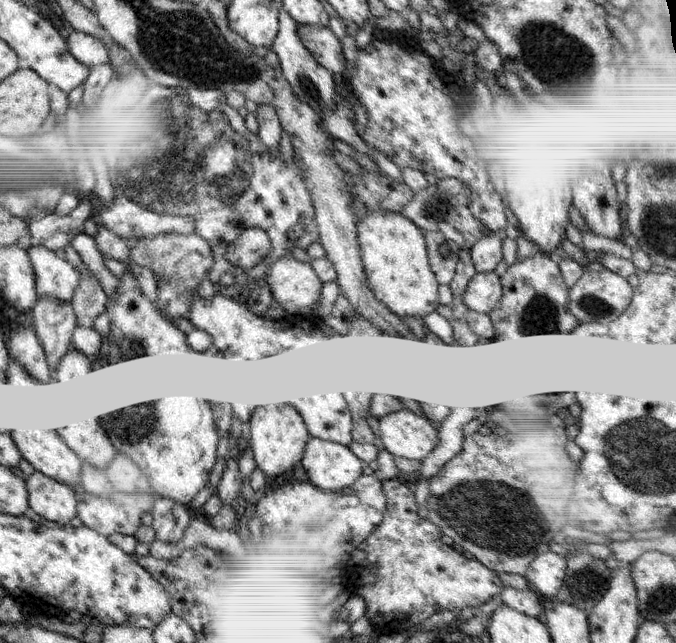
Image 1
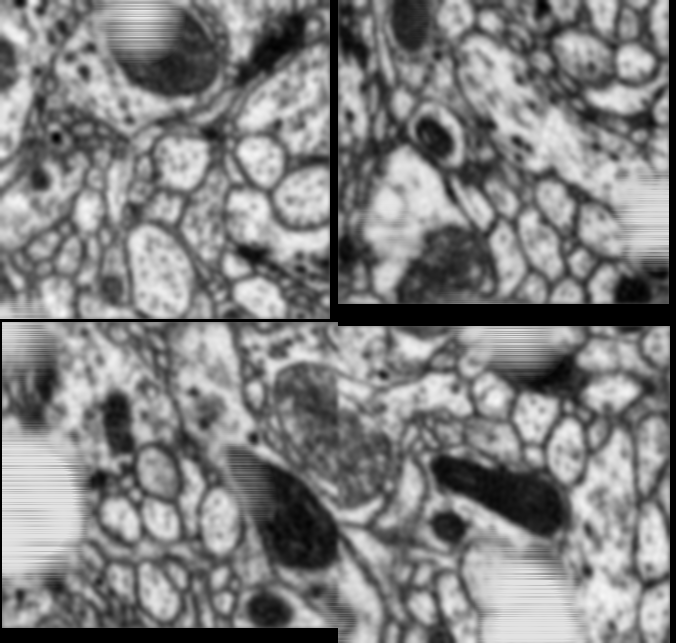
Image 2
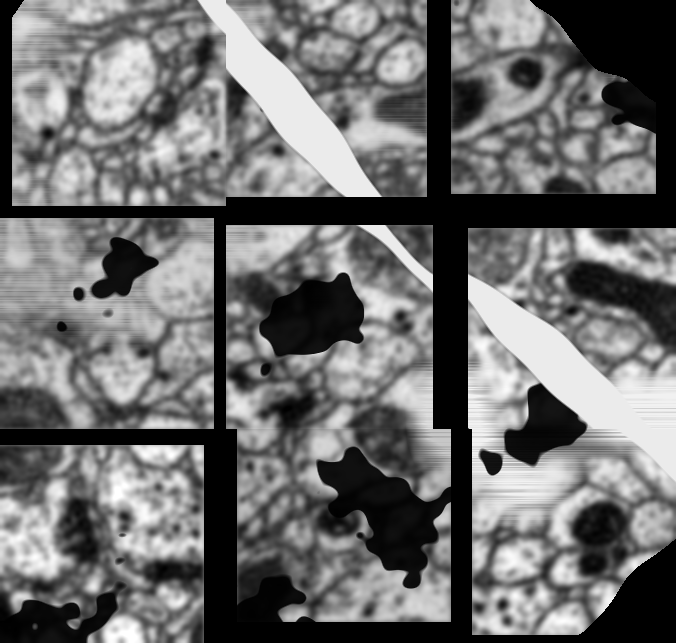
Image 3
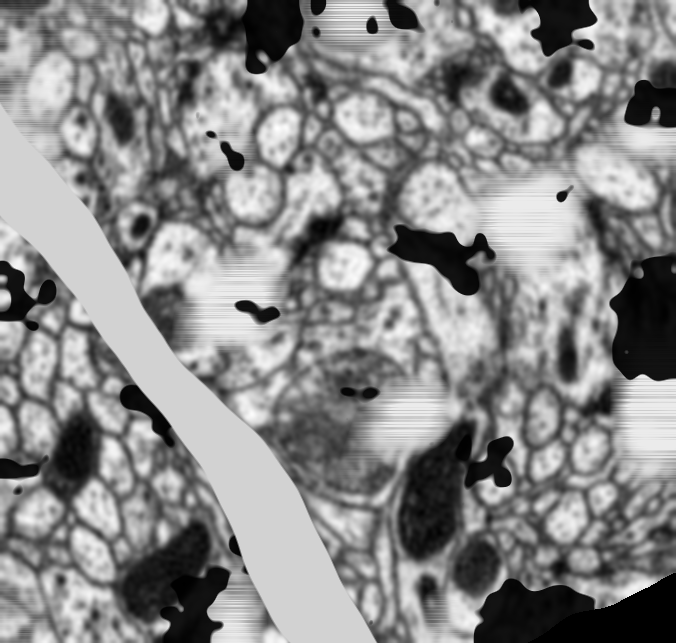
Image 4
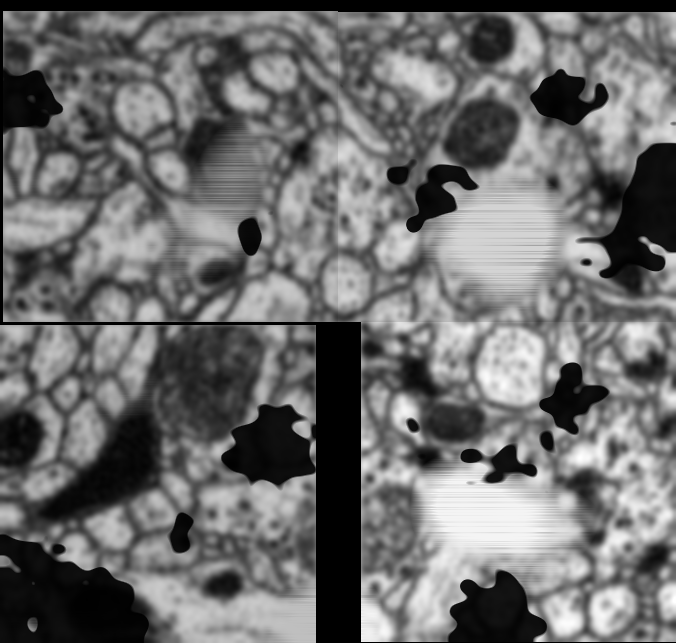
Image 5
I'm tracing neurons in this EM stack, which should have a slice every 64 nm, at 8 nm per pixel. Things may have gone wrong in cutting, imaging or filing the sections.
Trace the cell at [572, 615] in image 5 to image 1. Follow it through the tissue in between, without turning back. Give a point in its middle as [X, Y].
[304, 7]

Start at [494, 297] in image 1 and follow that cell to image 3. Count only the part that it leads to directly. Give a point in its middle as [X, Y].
[96, 267]

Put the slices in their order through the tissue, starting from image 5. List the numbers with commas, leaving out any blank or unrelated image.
5, 3, 2, 4, 1

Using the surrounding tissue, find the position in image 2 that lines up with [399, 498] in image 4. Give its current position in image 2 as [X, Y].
[330, 508]

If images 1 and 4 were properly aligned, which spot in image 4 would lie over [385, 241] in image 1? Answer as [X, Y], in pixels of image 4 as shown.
[450, 227]

